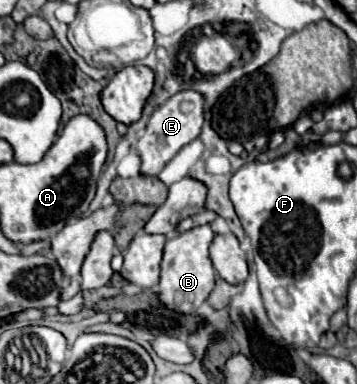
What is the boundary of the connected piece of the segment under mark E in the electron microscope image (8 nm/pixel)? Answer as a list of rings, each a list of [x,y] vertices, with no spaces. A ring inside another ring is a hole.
[[[181,91],[161,103],[145,129],[145,135],[137,141],[141,155],[141,175],[157,175],[187,143],[199,137],[203,125],[203,97],[195,91]]]

